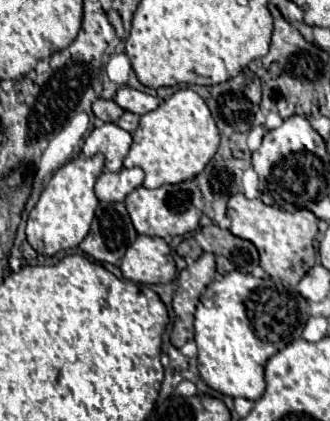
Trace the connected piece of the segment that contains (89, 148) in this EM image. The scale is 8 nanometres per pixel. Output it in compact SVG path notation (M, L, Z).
M103 123L101 127L93 129L85 143L83 155L93 157L95 153L105 155L105 167L109 171L121 171L123 159L131 147L131 135L115 123Z

